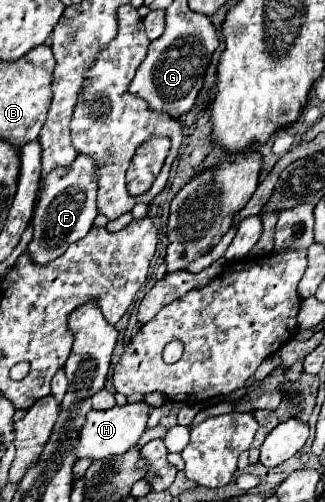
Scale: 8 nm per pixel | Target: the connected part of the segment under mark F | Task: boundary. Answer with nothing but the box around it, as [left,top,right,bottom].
[28,154,98,264]

